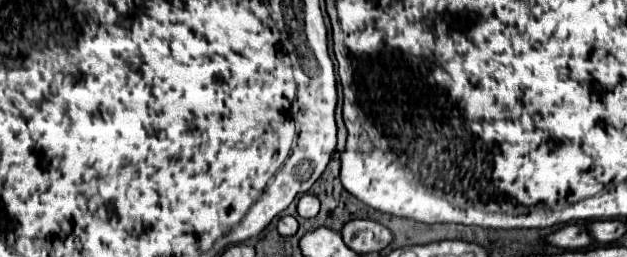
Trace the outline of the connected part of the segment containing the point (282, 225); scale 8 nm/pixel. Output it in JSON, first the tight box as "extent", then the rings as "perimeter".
{"extent":[277,217,297,235],"perimeter":[[[281,217],[277,223],[279,235],[295,235],[297,233],[297,219],[295,217]]]}

